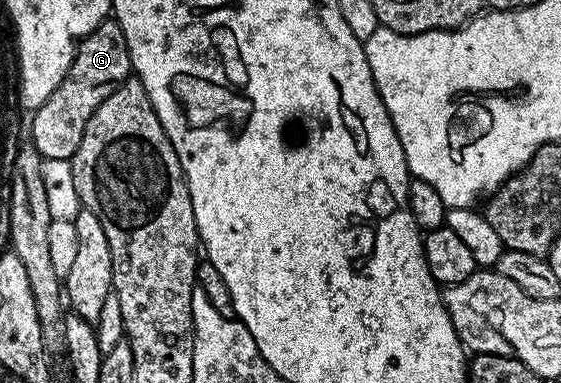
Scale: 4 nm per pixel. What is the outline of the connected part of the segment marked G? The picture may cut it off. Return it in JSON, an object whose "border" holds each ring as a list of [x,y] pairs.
{"border":[[[112,17],[100,23],[77,44],[77,52],[73,54],[67,77],[63,77],[59,89],[55,89],[44,105],[31,115],[31,146],[39,152],[42,160],[72,160],[75,149],[79,149],[79,141],[83,141],[83,129],[87,129],[91,113],[95,113],[95,109],[99,109],[99,105],[103,105],[103,101],[107,101],[107,97],[111,97],[111,93],[115,93],[115,89],[119,89],[119,85],[130,78],[132,69],[127,37]]]}

